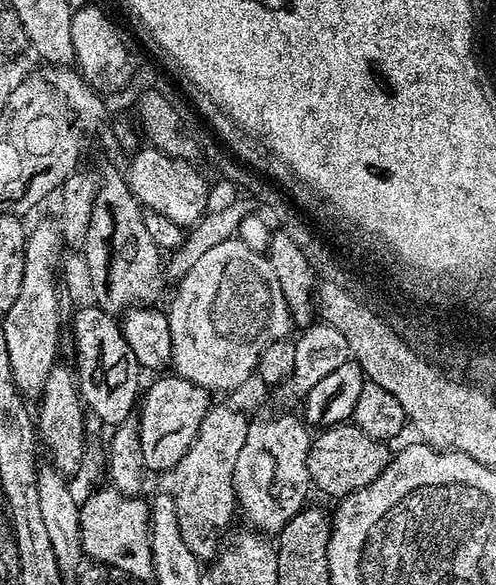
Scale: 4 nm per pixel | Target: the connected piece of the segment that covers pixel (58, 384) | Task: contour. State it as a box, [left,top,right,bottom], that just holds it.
[36,363,86,477]

